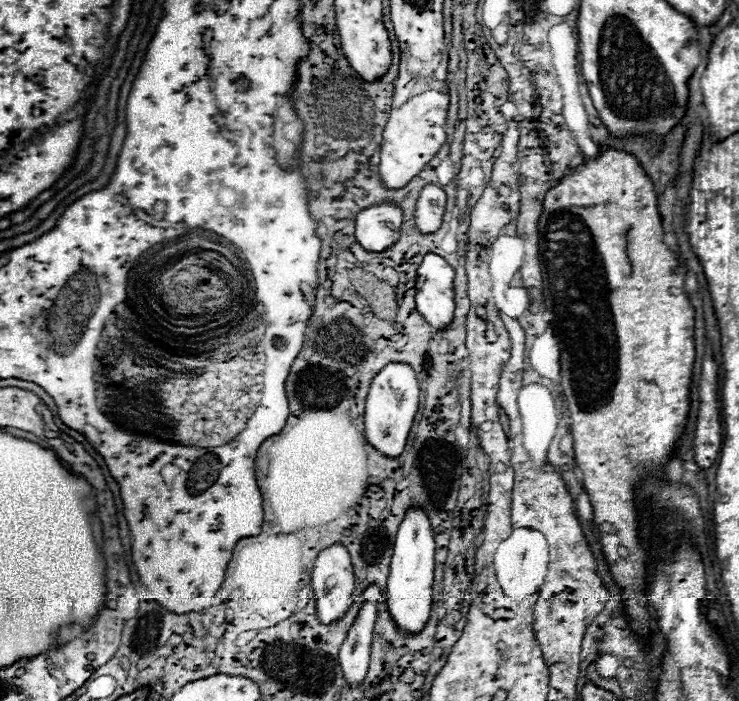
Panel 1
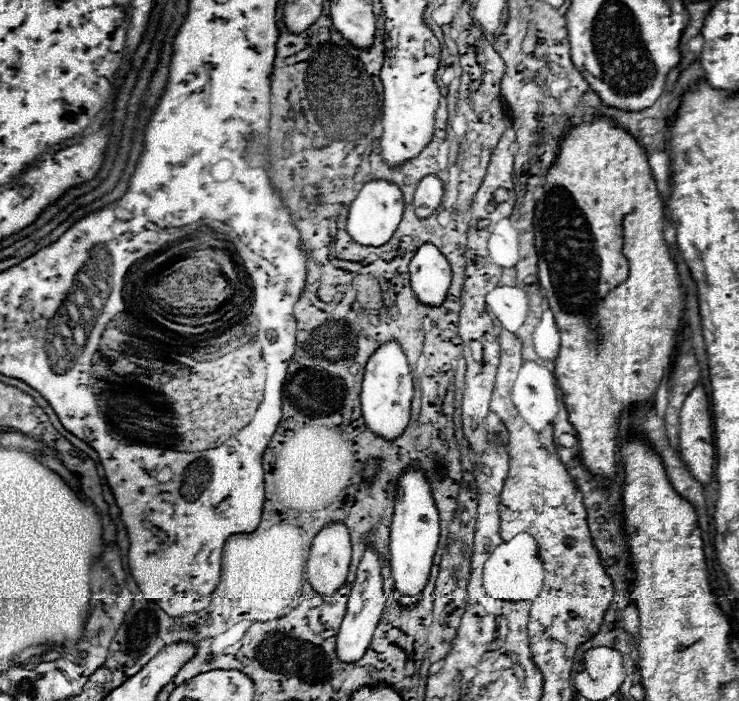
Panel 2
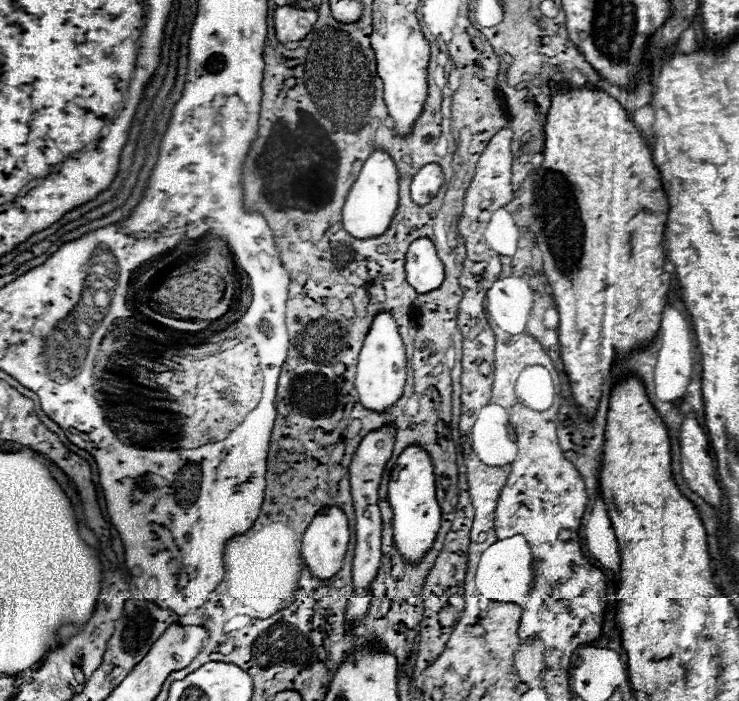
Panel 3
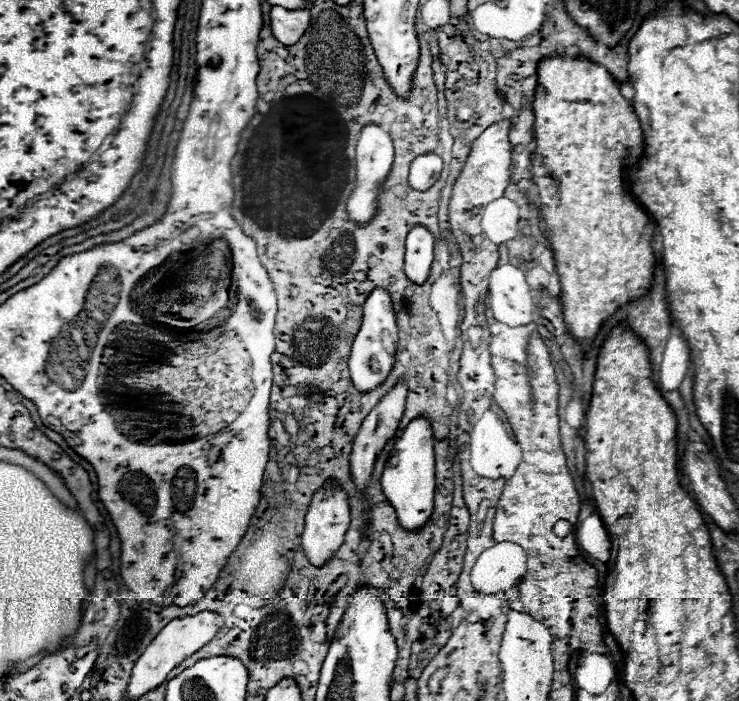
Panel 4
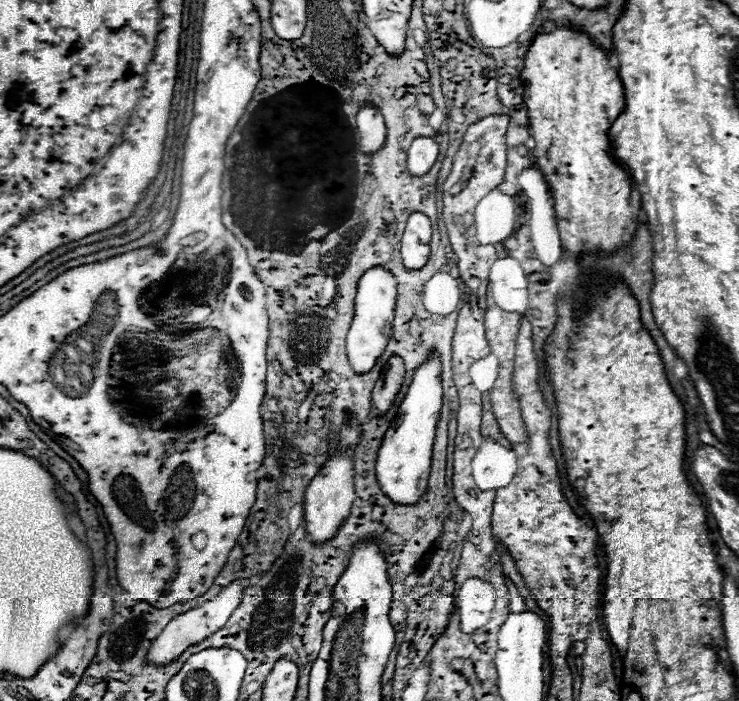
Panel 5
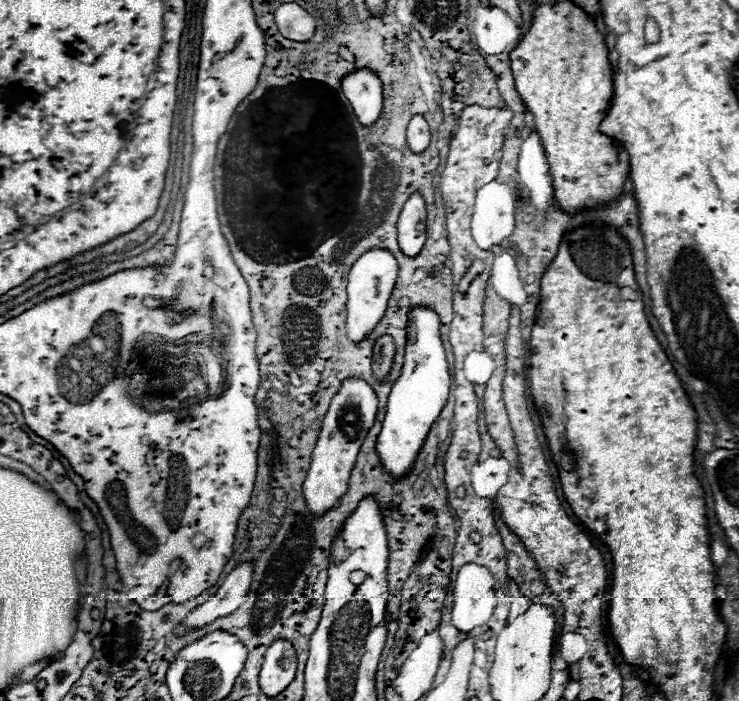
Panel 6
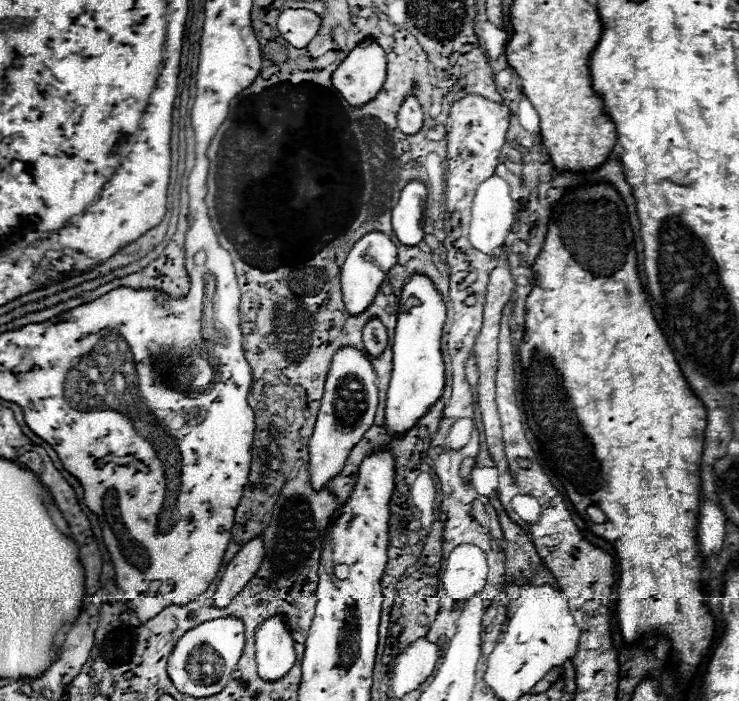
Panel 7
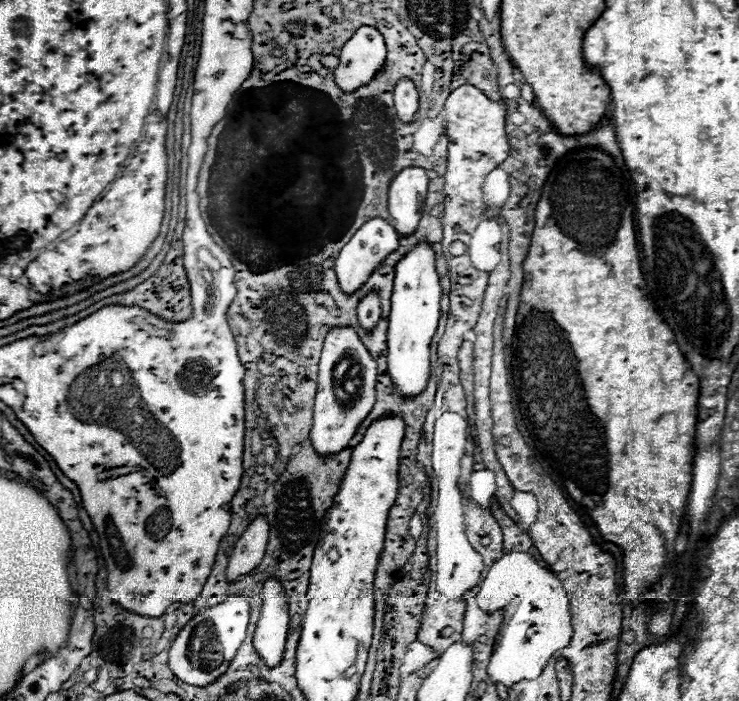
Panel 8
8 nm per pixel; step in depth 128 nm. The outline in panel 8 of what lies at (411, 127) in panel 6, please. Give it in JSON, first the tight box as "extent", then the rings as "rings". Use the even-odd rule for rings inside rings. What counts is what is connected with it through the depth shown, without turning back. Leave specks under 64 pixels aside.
{"extent":[394,78,418,122],"rings":[[[400,78],[394,88],[394,106],[402,122],[412,122],[418,110],[418,88],[410,78]]]}

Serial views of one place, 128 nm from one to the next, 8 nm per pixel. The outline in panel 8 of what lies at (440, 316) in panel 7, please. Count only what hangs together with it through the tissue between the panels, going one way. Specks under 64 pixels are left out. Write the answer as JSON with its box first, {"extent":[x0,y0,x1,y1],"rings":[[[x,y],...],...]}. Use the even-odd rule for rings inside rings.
{"extent":[388,242,442,396],"rings":[[[418,242],[408,254],[394,266],[392,308],[388,316],[388,370],[392,382],[406,396],[414,396],[424,390],[430,374],[430,340],[438,328],[442,316],[440,298],[442,286],[434,268],[436,252],[428,242]]]}

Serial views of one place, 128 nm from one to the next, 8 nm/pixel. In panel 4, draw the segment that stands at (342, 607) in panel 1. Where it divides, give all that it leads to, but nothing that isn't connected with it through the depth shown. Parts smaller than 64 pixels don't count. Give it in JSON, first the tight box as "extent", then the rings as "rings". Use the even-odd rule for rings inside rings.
{"extent":[300,480,350,566],"rings":[[[328,480],[322,488],[318,488],[312,494],[310,508],[304,520],[304,532],[300,536],[300,544],[314,566],[322,566],[342,546],[348,526],[350,526],[350,498],[336,480]]]}

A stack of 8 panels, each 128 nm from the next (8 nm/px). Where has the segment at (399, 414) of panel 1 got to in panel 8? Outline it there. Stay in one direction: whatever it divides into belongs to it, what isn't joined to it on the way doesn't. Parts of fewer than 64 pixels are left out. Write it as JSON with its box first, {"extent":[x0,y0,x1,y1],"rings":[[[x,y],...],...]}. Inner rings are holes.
{"extent":[334,218,398,294],"rings":[[[372,218],[368,222],[364,222],[352,236],[352,240],[348,240],[348,244],[340,250],[338,258],[336,258],[336,264],[334,264],[334,272],[338,276],[338,282],[340,282],[340,288],[350,294],[354,292],[356,288],[360,288],[368,276],[372,274],[372,270],[392,252],[398,248],[398,232],[394,230],[394,226],[384,220],[384,218]]]}

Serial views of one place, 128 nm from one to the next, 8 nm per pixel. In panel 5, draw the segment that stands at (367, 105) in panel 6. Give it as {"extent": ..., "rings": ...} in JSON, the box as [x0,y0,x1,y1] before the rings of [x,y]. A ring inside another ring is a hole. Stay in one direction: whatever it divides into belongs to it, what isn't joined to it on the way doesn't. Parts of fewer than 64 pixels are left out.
{"extent":[356,104,386,152],"rings":[[[362,104],[356,114],[356,120],[358,120],[358,142],[362,150],[364,152],[378,150],[386,138],[386,126],[380,110],[370,104]]]}

